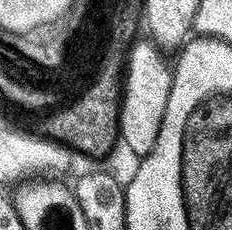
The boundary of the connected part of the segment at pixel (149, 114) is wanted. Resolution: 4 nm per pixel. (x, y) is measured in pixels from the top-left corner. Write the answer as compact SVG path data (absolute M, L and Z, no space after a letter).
M139 39L130 47L130 55L127 56L124 65L124 87L122 107L118 110L118 131L121 143L123 145L126 143L127 150L134 155L134 158L148 155L152 146L156 146L164 110L168 106L172 68L169 63L166 65L162 52L163 49L155 44L153 39Z

